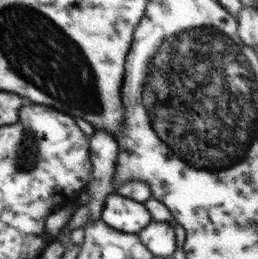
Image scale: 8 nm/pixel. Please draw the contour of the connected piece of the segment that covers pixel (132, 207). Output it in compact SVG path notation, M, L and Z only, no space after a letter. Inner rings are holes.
M113 192L105 200L101 220L115 230L138 234L152 218L144 204Z

